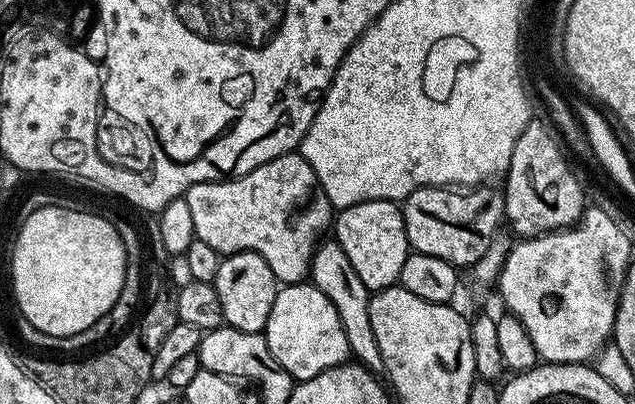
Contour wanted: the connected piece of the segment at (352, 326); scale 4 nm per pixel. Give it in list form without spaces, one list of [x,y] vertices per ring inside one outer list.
[[[334,239],[324,240],[316,249],[311,260],[309,281],[323,292],[325,299],[329,299],[329,303],[333,303],[333,307],[337,307],[341,327],[345,327],[345,339],[351,348],[351,357],[358,364],[370,369],[372,373],[382,374],[384,367],[381,359],[381,347],[377,347],[377,338],[373,336],[373,327],[369,323],[371,293],[365,287],[365,283],[361,283],[361,279],[357,279],[357,271],[353,271],[353,263],[349,263],[345,251],[341,251],[341,247]]]

